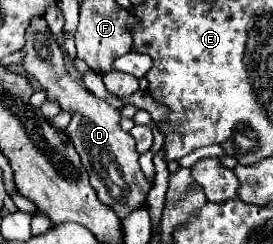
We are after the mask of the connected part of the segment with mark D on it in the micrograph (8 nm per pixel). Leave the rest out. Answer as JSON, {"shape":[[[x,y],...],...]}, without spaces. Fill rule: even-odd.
{"shape":[[[42,16],[32,18],[32,24],[26,30],[26,44],[22,52],[22,66],[26,74],[40,84],[40,88],[46,92],[46,100],[58,102],[60,110],[70,112],[72,120],[66,128],[66,134],[70,136],[76,152],[80,154],[82,164],[88,170],[90,184],[94,186],[100,202],[110,206],[120,220],[128,218],[130,212],[144,208],[146,194],[152,186],[140,170],[134,138],[120,128],[120,116],[114,106],[110,106],[106,100],[96,98],[66,72],[62,48]]]}

